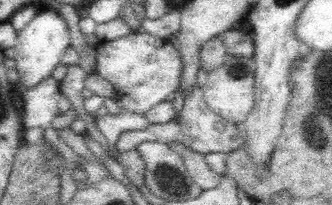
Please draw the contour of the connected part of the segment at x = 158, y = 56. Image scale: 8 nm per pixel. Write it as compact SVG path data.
M132 31L129 35L124 35L111 41L102 41L95 47L95 50L97 74L105 78L115 88L115 98L121 101L123 108L132 113L145 115L155 105L166 101L167 97L174 94L179 87L178 83L180 82L182 70L179 50L171 44L168 38L161 39L147 32L138 33Z

